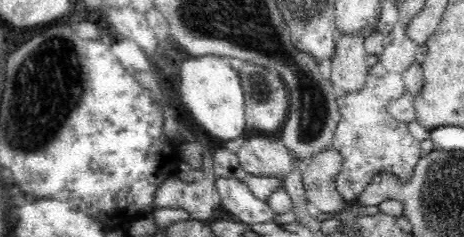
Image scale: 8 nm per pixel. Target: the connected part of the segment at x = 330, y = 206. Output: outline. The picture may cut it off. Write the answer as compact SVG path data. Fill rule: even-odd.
M333 147L317 153L307 169L303 171L303 185L307 199L317 205L319 211L323 213L337 213L343 209L347 199L343 199L337 193L335 177L341 173L343 167L343 155Z

